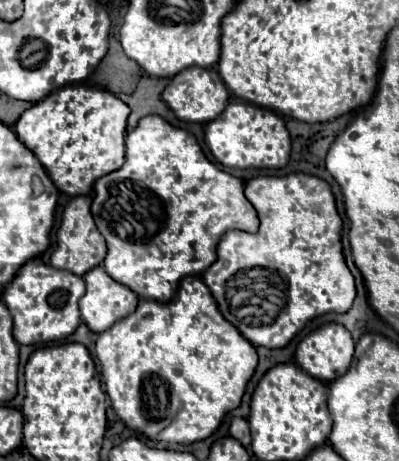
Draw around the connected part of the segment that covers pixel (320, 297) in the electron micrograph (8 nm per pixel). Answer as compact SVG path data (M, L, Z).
M308 173L252 177L246 181L246 197L258 211L260 229L256 233L228 231L218 243L216 261L202 273L202 279L212 291L220 313L252 345L278 349L288 345L290 339L306 325L306 321L330 311L344 313L350 309L356 297L354 277L342 255L342 219L336 211L330 185L324 179Z

